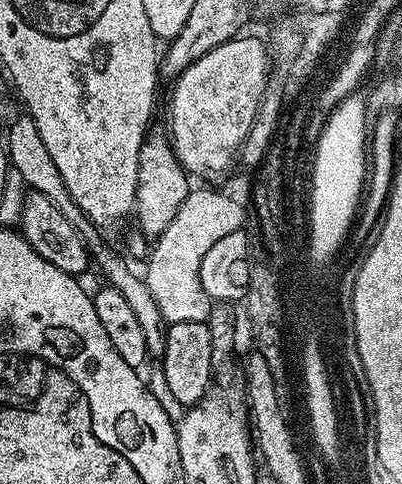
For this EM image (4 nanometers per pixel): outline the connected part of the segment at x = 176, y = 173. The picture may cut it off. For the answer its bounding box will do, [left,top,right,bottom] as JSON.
[134,133,190,240]

